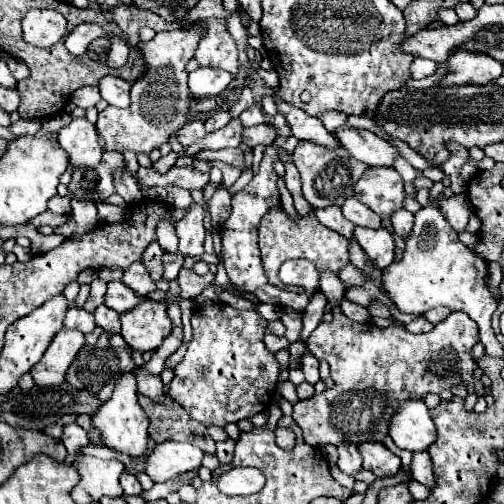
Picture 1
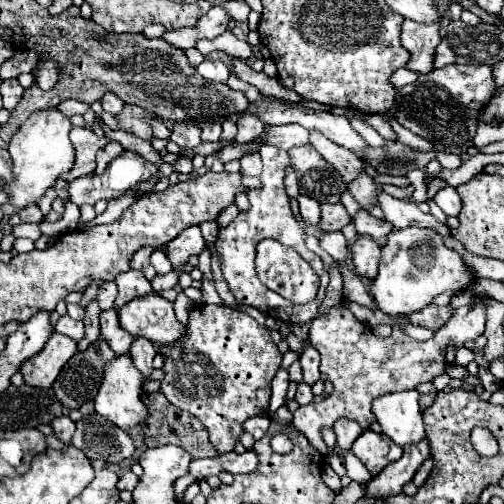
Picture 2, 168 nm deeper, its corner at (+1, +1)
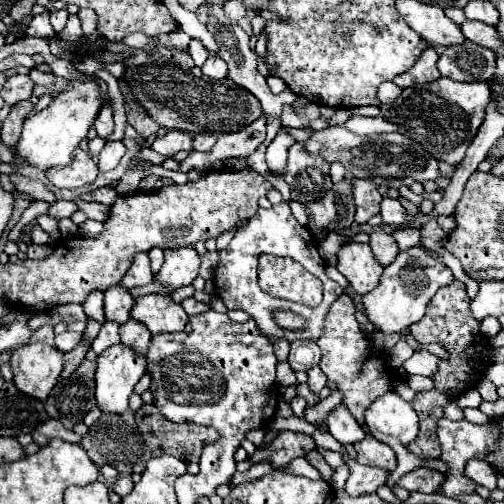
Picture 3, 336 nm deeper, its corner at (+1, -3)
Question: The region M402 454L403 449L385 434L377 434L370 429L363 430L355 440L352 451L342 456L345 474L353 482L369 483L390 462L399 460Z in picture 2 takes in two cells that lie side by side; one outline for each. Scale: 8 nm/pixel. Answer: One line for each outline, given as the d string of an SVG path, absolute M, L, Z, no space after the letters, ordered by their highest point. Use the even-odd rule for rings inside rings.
M367 429L363 430L363 433L355 440L352 452L375 477L390 462L399 460L403 454L403 449L385 434L377 434Z
M352 451L346 452L342 459L345 464L346 475L354 482L362 482L369 483L373 478L373 474L371 474L365 466L363 466L361 460L359 460Z

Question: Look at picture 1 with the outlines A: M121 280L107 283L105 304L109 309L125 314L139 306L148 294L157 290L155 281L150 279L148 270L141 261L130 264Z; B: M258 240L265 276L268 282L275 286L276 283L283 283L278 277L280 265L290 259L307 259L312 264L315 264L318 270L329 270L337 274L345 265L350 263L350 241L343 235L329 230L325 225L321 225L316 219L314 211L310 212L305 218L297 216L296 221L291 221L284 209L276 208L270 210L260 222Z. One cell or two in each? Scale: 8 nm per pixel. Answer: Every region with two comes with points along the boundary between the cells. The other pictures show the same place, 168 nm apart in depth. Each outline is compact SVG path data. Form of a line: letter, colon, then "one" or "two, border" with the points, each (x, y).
A: two, border (120, 280), (132, 288), (144, 298)
B: one

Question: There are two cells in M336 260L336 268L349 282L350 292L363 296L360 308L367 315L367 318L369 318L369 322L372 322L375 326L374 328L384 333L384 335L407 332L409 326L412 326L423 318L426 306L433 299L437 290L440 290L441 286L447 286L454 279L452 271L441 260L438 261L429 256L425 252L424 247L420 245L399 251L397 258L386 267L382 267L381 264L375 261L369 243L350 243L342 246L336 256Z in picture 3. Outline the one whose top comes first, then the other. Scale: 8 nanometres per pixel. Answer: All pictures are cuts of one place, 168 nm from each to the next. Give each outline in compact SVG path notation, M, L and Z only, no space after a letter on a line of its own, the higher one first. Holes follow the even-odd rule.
M369 243L342 246L336 260L336 268L349 282L351 293L364 296L377 287L384 267L375 261Z
M420 245L399 251L397 258L384 267L377 287L362 297L360 308L374 328L384 335L407 332L409 326L423 318L426 306L437 290L453 282L454 275L451 272L441 260L429 256Z

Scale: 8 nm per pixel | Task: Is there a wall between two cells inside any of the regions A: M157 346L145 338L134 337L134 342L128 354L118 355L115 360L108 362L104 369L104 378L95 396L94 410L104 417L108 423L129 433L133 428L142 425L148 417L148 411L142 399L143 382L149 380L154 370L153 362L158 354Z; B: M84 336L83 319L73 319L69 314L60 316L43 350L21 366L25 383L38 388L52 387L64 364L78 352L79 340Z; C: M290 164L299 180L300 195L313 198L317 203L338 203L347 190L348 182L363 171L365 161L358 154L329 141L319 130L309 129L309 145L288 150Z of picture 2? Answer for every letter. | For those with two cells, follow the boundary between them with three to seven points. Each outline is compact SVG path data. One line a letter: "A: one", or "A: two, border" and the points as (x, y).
A: two, border (129, 353), (132, 364), (144, 380)
B: two, border (54, 332), (64, 333), (72, 337), (77, 343)
C: two, border (309, 145), (329, 164), (347, 183)

